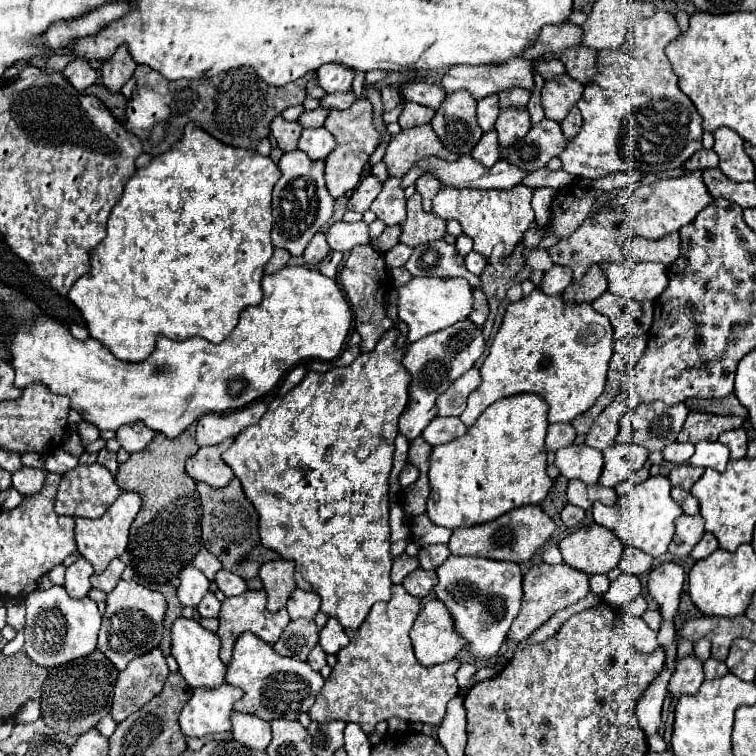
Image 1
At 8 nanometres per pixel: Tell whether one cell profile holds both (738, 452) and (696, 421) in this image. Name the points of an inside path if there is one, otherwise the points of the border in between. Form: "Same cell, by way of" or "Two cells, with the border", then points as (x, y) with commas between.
Two cells, with the border (718, 441), (719, 436), (723, 434), (723, 432), (738, 430), (739, 428), (743, 427)

